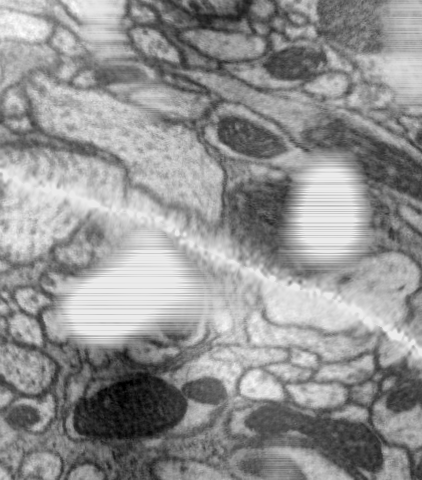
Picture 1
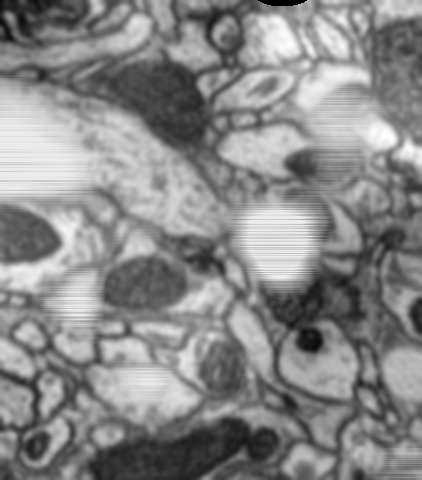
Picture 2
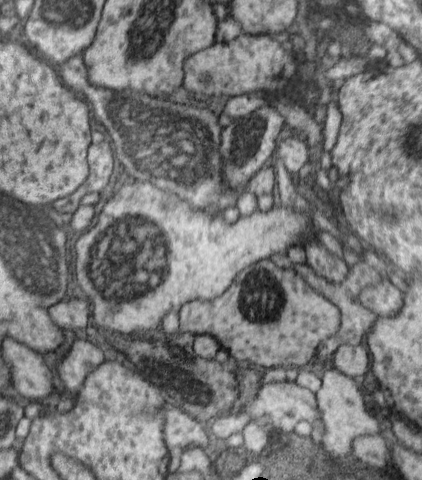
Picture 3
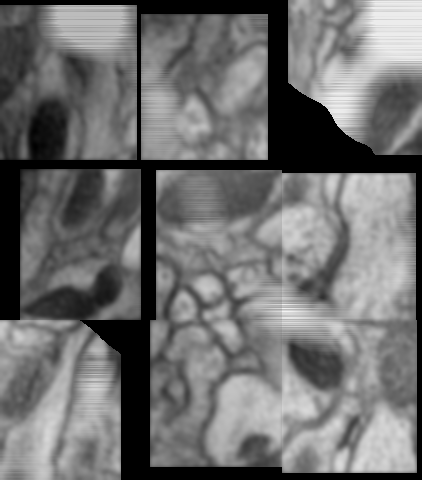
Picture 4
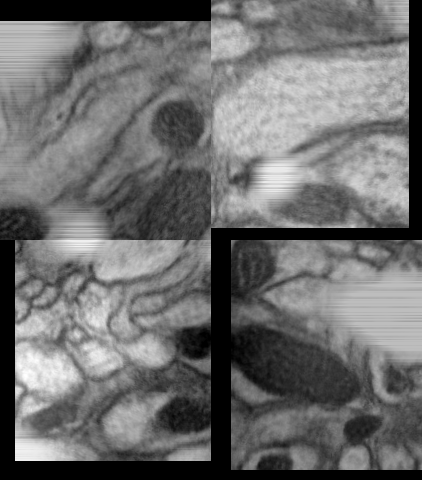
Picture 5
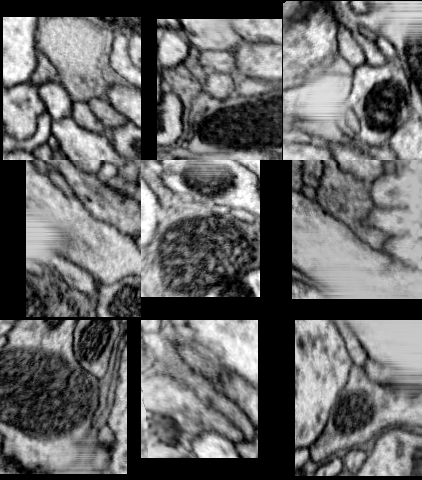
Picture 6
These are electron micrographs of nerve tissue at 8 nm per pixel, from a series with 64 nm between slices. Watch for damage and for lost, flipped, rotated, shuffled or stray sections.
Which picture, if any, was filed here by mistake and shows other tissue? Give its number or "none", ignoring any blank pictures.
3

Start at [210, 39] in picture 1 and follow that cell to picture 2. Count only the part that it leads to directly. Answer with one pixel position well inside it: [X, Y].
[254, 90]

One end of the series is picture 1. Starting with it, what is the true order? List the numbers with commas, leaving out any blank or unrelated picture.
1, 4, 6, 5, 2

